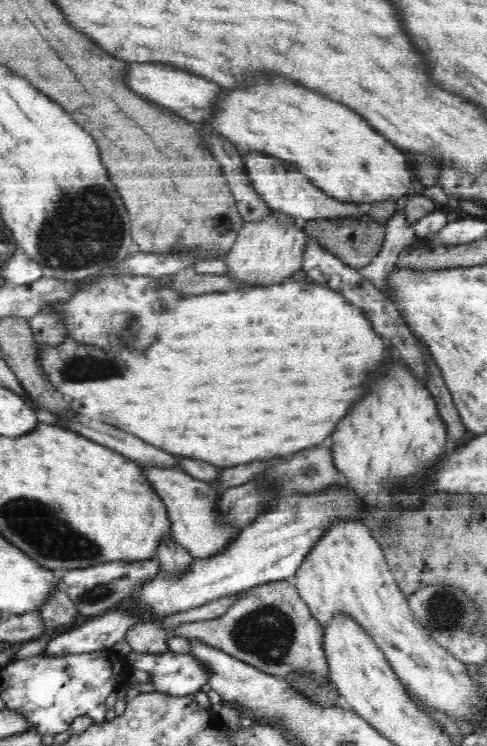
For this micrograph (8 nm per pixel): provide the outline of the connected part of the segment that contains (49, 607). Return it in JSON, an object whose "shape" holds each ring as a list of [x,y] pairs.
{"shape":[[[60,584],[56,590],[52,590],[48,600],[40,608],[41,619],[48,630],[74,625],[81,616],[78,609],[74,608],[74,603],[68,598],[64,586]]]}

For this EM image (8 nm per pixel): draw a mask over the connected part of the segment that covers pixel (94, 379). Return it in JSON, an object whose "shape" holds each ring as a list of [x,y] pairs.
{"shape":[[[286,280],[281,284],[266,287],[246,287],[240,290],[232,289],[190,296],[166,310],[166,328],[158,336],[160,342],[152,344],[140,358],[132,358],[130,350],[124,344],[106,352],[100,346],[93,346],[93,343],[77,342],[76,339],[66,337],[58,346],[39,346],[37,355],[39,368],[46,373],[47,380],[59,393],[62,393],[64,400],[76,413],[102,420],[124,432],[136,434],[144,442],[158,446],[164,452],[198,458],[199,461],[209,462],[220,469],[235,467],[252,460],[262,460],[262,458],[286,456],[290,452],[298,452],[326,440],[336,430],[336,424],[346,416],[346,410],[350,410],[350,406],[354,406],[354,402],[358,402],[362,394],[366,394],[366,374],[370,374],[370,370],[378,370],[378,366],[386,362],[386,350],[388,350],[384,346],[384,339],[380,338],[360,307],[354,306],[347,298],[326,286],[312,284],[311,280],[305,282]]]}

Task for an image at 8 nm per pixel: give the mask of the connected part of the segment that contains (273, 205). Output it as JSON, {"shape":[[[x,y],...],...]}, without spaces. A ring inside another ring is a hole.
{"shape":[[[247,151],[242,158],[252,187],[271,210],[280,210],[303,222],[315,219],[362,218],[362,214],[367,214],[367,207],[338,201],[334,197],[327,196],[304,174],[286,171],[285,162],[281,159],[272,158],[257,151]]]}

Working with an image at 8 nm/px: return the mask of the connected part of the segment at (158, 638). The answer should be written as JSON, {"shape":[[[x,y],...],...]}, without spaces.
{"shape":[[[291,580],[272,581],[249,588],[232,608],[218,618],[186,622],[176,628],[162,627],[160,618],[140,621],[128,630],[124,640],[135,652],[166,654],[170,652],[167,641],[174,636],[223,650],[223,653],[272,676],[284,679],[290,676],[314,677],[314,680],[335,688],[329,680],[324,648],[325,631],[312,616]]]}

